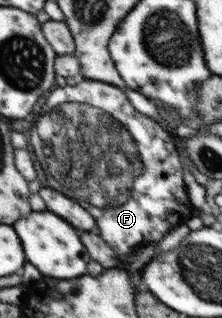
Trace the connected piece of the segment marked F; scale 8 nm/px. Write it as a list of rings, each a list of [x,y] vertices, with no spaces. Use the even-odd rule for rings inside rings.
[[[80,78],[76,85],[53,89],[36,115],[38,133],[52,151],[48,153],[36,135],[29,140],[46,172],[48,187],[74,200],[96,219],[98,233],[110,248],[116,250],[121,269],[127,269],[124,265],[130,252],[148,242],[159,242],[168,232],[186,224],[194,215],[196,207],[188,195],[183,165],[173,136],[156,120],[138,112],[118,87],[99,80]]]

